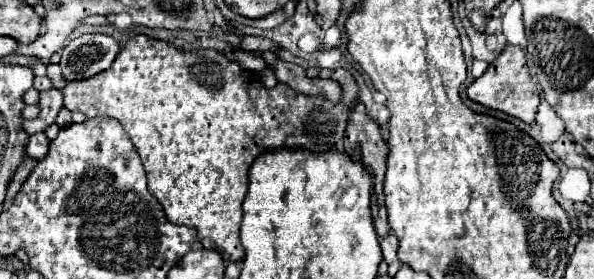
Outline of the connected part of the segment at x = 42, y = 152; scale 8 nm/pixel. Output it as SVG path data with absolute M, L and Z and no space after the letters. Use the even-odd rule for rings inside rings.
M36 133L30 137L26 153L32 159L44 159L48 155L48 145L50 145L50 139L46 137L46 133Z

